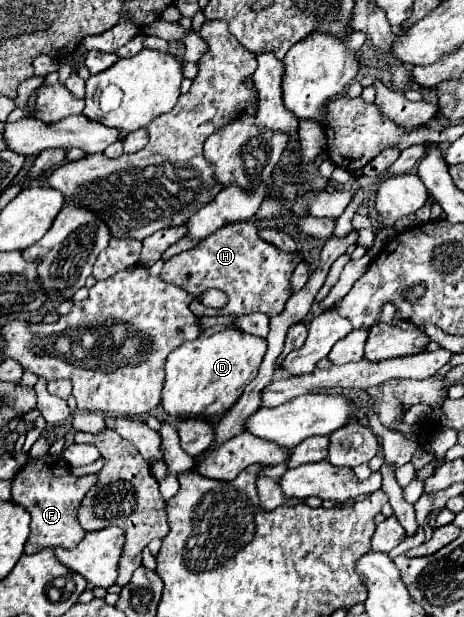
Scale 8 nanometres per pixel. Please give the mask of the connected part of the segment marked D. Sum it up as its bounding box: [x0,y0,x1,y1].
[161,326,265,418]

